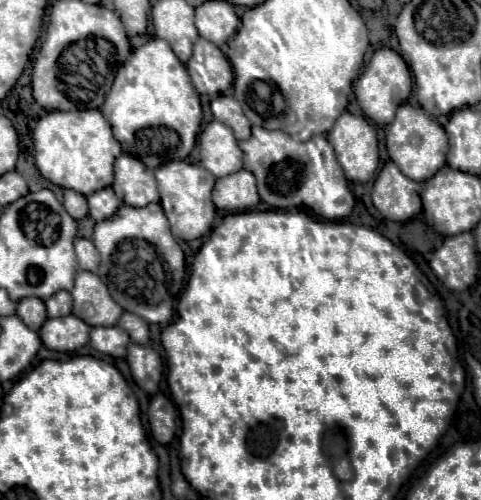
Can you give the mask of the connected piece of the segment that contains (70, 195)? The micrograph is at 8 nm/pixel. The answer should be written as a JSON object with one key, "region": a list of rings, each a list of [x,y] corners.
{"region":[[[65,190],[65,200],[63,200],[63,206],[65,210],[75,218],[75,220],[81,220],[87,216],[87,200],[83,194],[75,192],[75,190]]]}

